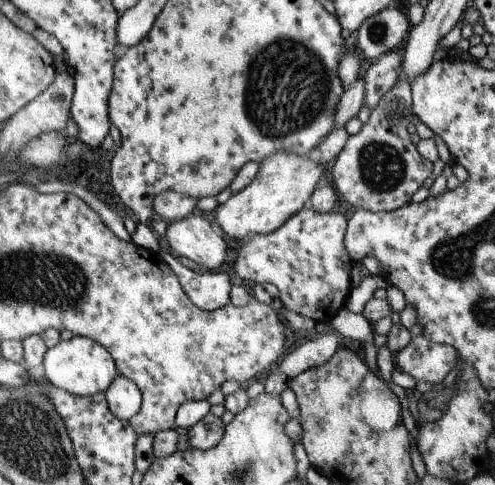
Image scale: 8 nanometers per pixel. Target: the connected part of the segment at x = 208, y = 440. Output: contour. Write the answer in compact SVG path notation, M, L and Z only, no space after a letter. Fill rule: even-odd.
M208 413L200 422L187 430L185 440L190 447L203 449L212 448L222 440L225 424L222 419L212 413Z

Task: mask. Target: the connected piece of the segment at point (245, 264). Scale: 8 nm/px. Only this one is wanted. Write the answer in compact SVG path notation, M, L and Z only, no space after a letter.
M305 206L270 234L256 234L242 242L235 258L236 276L246 282L274 284L284 307L312 318L316 323L330 322L345 306L352 289L350 272L354 259L348 254L345 234L348 221L340 212L318 214Z

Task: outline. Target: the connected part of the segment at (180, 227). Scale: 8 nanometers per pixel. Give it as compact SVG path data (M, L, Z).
M194 212L182 220L168 222L162 238L164 246L175 256L186 256L209 271L229 261L229 246L222 235L212 230L206 216Z

